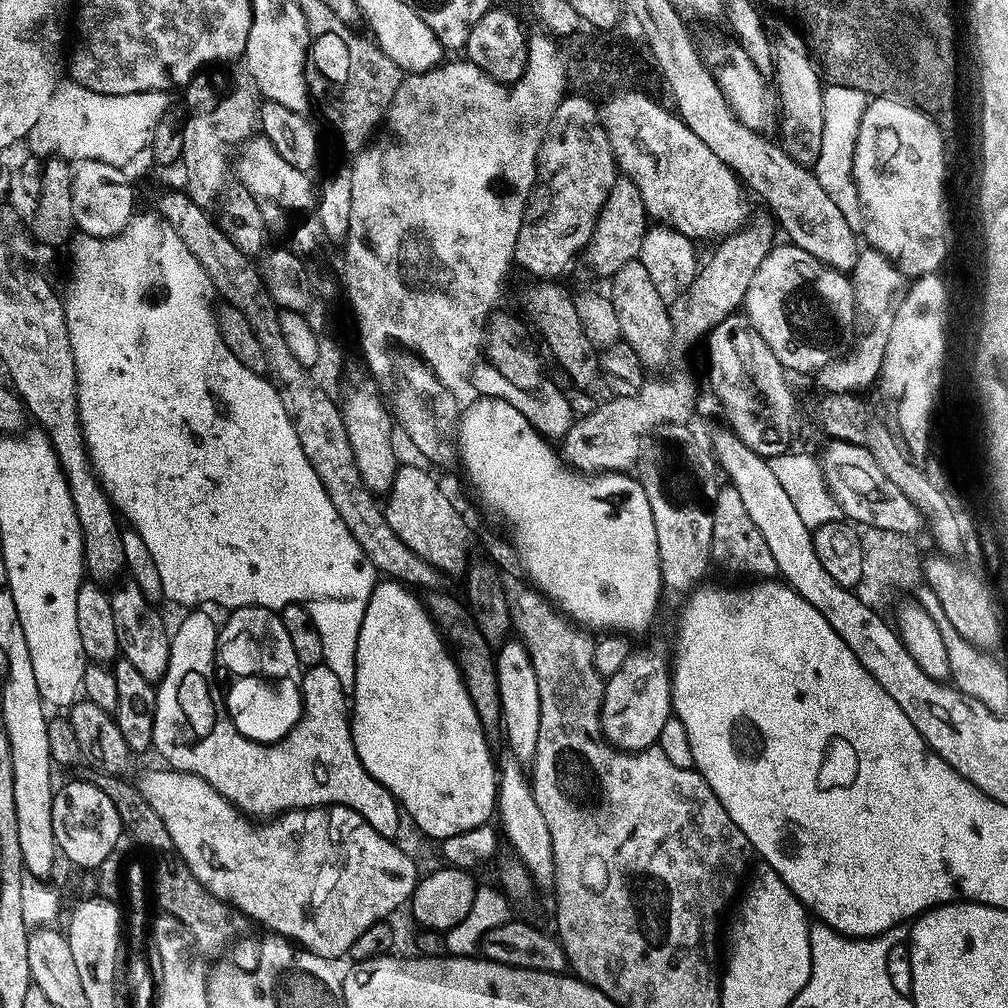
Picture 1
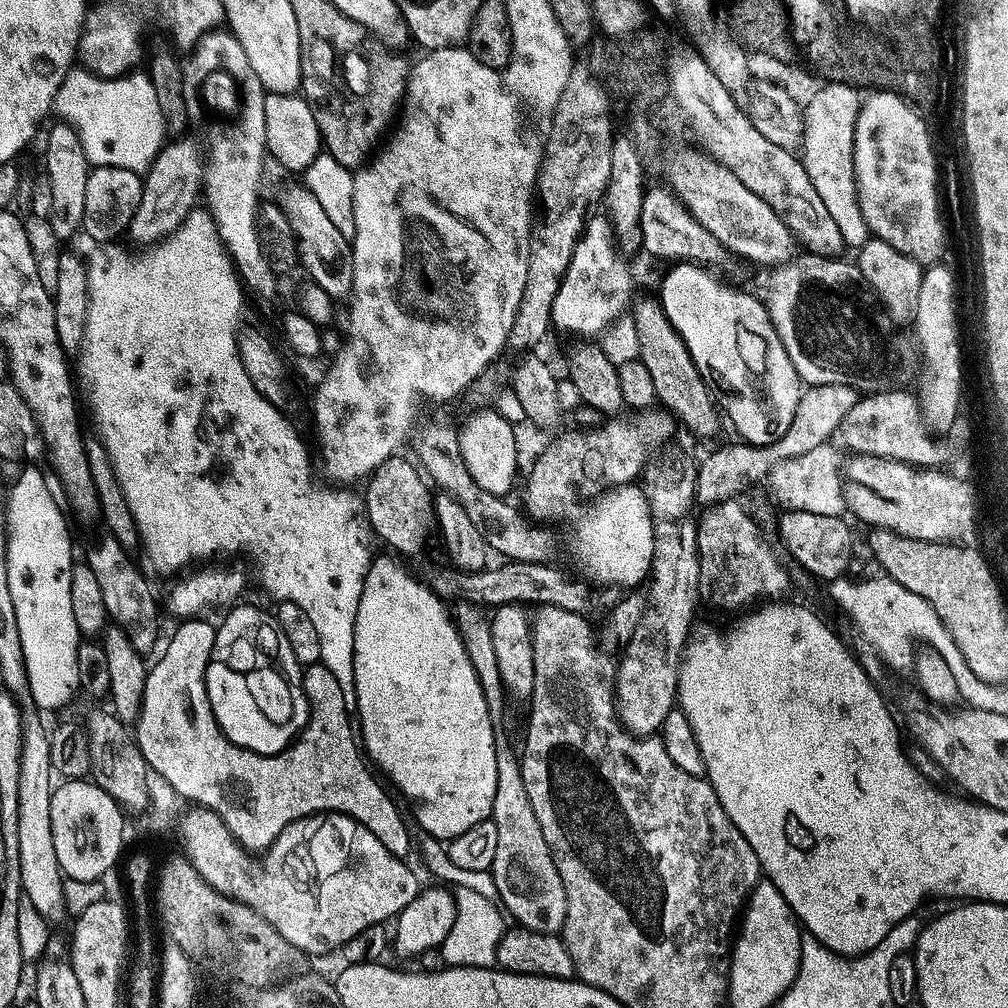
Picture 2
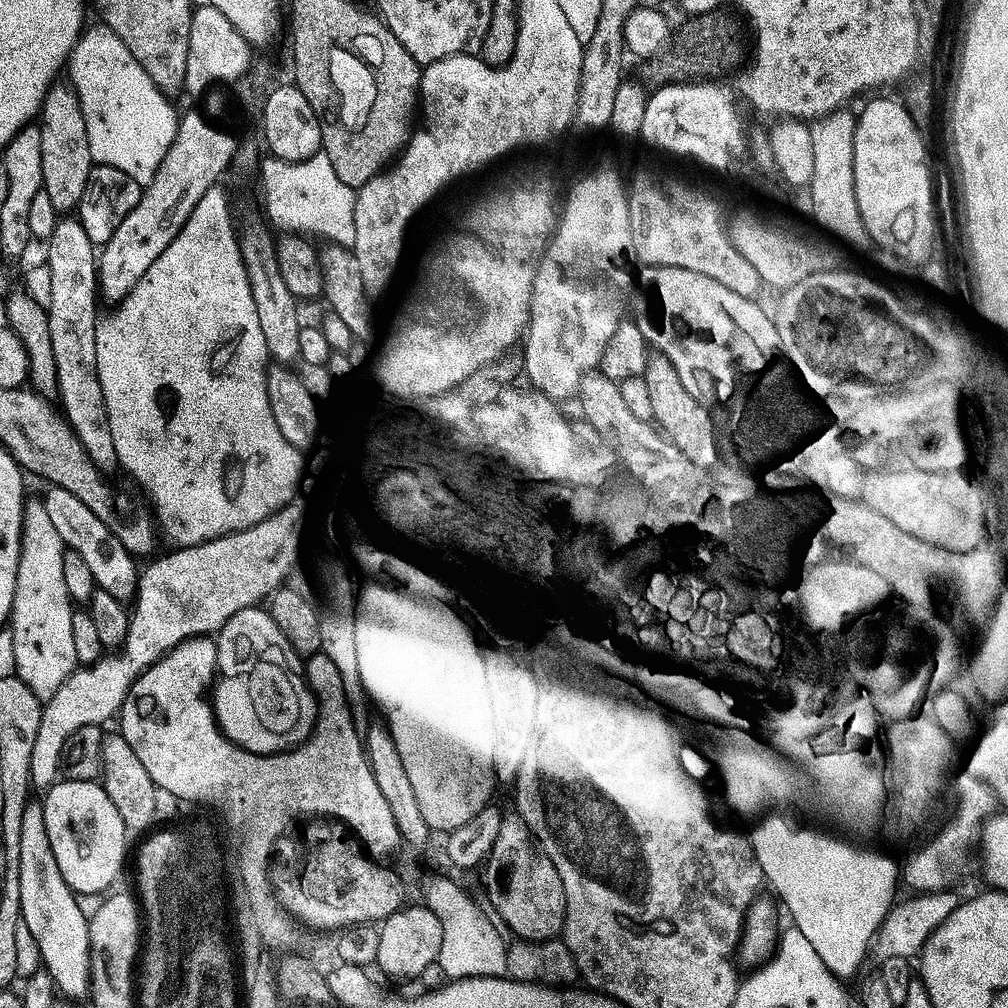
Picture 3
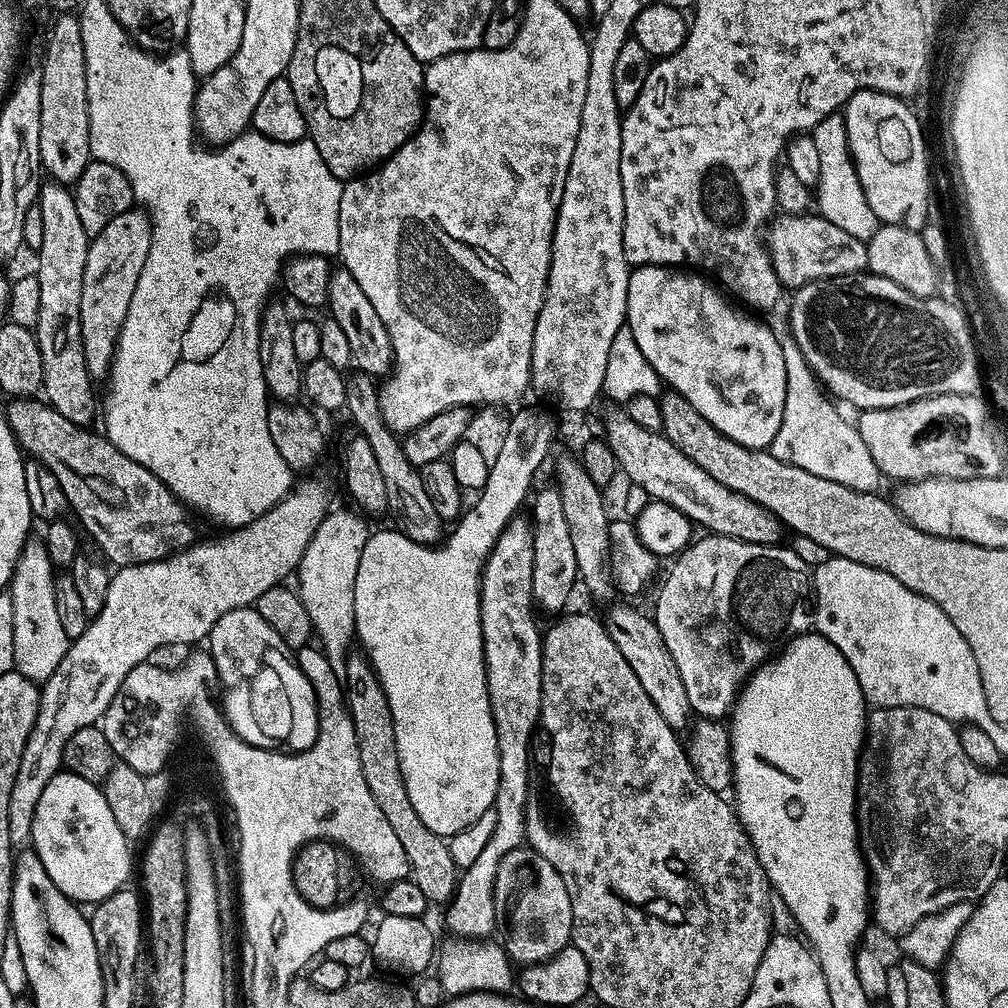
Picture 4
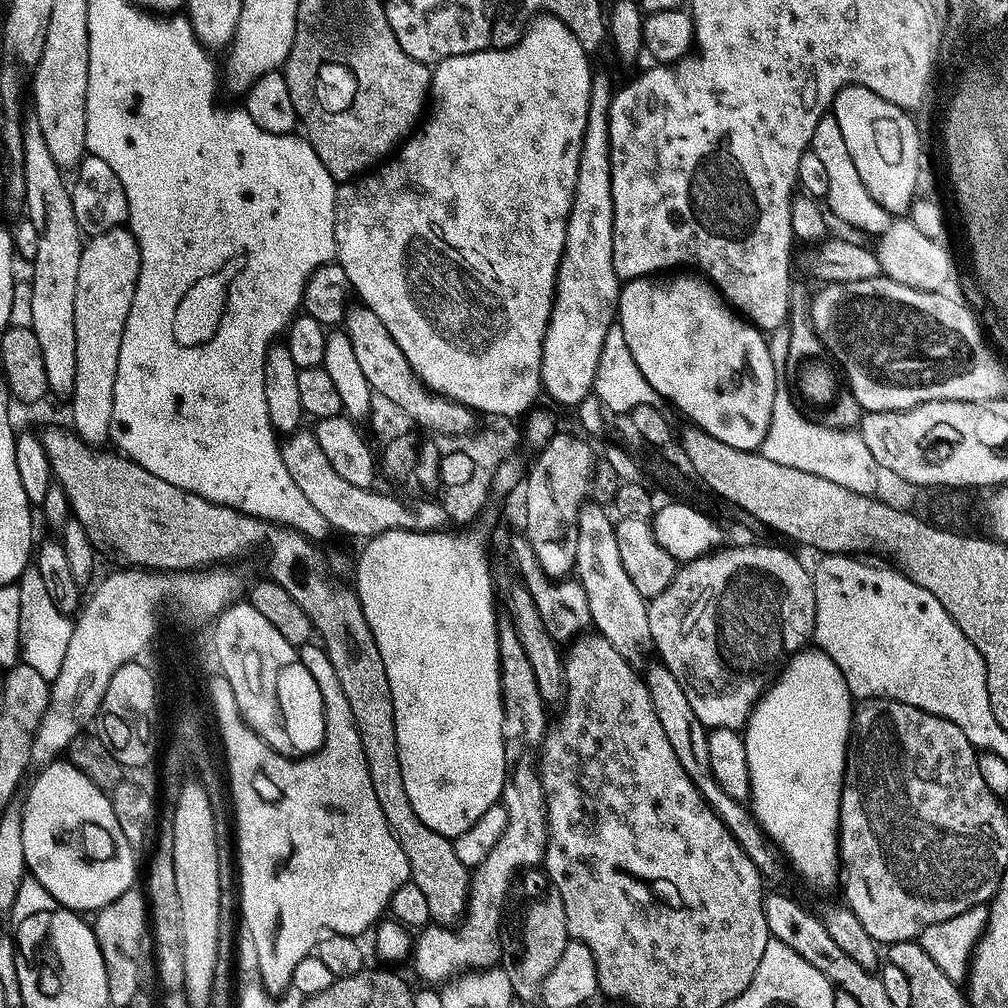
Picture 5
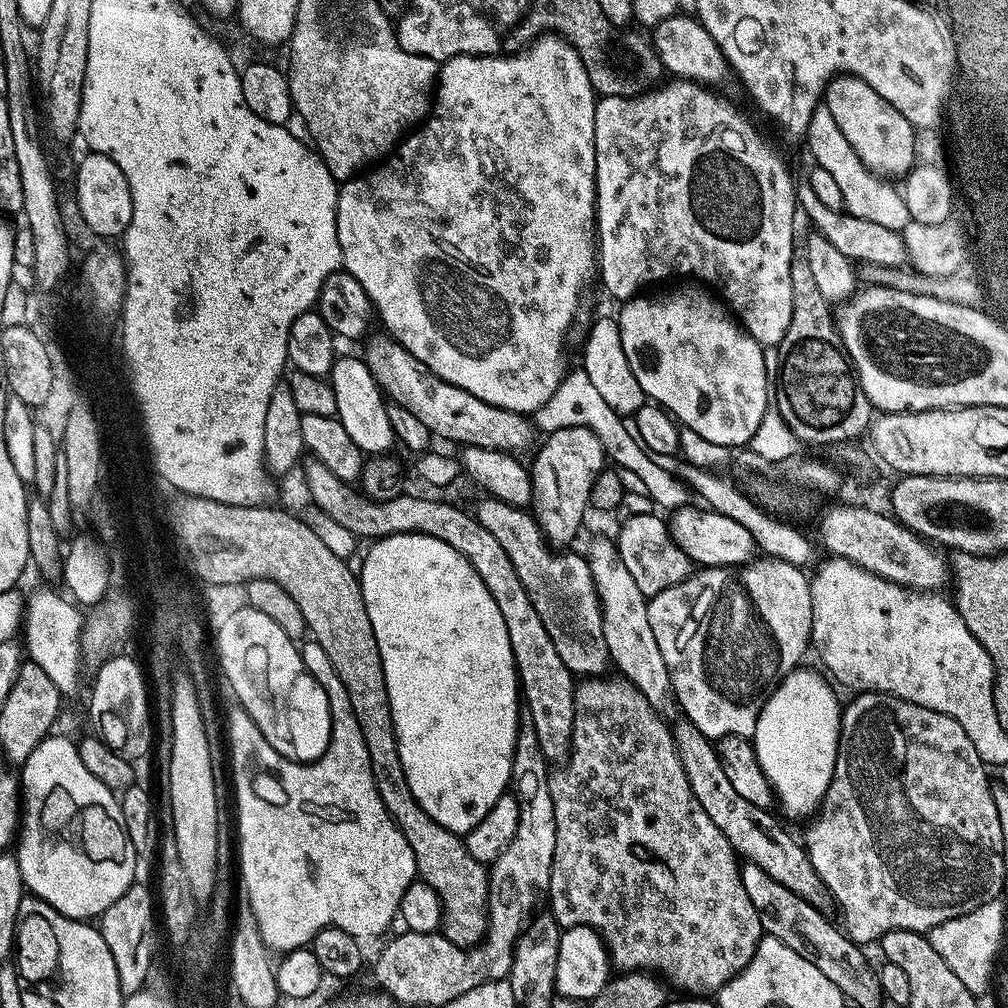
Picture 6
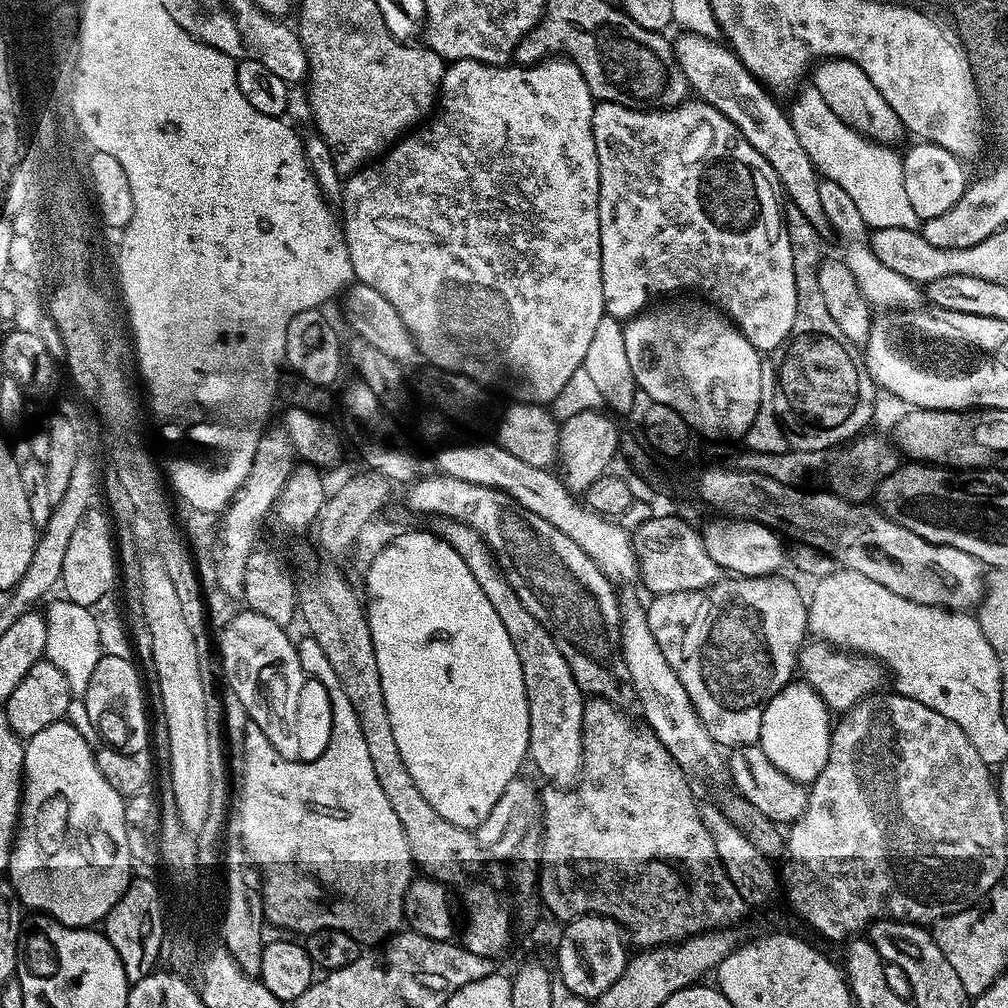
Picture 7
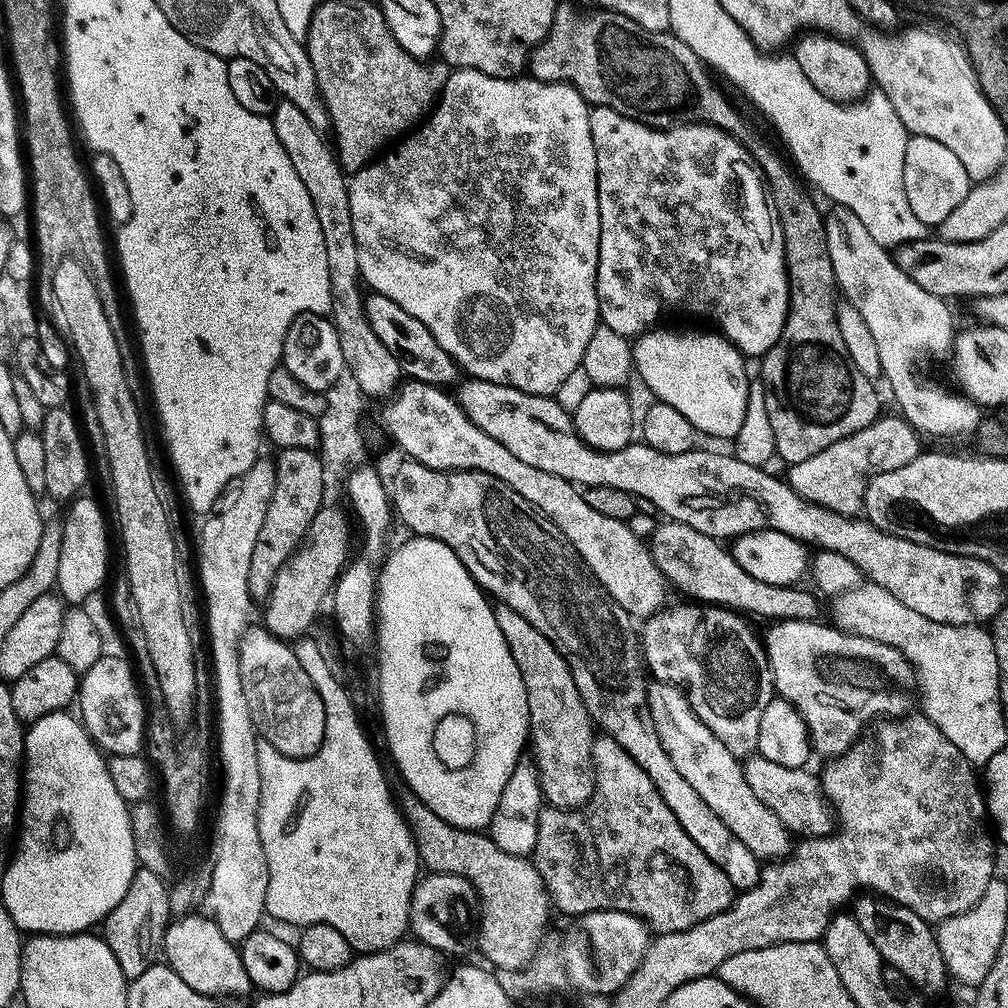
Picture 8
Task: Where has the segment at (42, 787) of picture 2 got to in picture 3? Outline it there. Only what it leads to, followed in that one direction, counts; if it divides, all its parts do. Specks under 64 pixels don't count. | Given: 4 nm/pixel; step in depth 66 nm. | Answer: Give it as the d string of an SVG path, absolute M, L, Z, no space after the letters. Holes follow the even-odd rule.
M29 803L22 818L22 858L20 859L20 914L22 923L30 928L43 960L43 971L52 976L55 987L80 1000L92 987L92 947L89 917L80 909L77 893L62 878L58 860L54 858L50 836L46 834L46 814L43 803Z

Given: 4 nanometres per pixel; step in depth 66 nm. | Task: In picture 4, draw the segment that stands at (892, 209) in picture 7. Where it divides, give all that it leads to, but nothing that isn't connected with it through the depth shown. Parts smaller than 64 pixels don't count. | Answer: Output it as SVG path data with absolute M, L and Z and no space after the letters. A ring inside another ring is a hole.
M843 115L826 118L826 122L822 122L816 129L814 137L822 156L822 172L818 185L819 215L838 229L846 231L851 237L869 242L882 225L874 210L870 210L870 202L866 202L862 182L856 173L856 162L852 159L852 147L848 145L848 131Z

